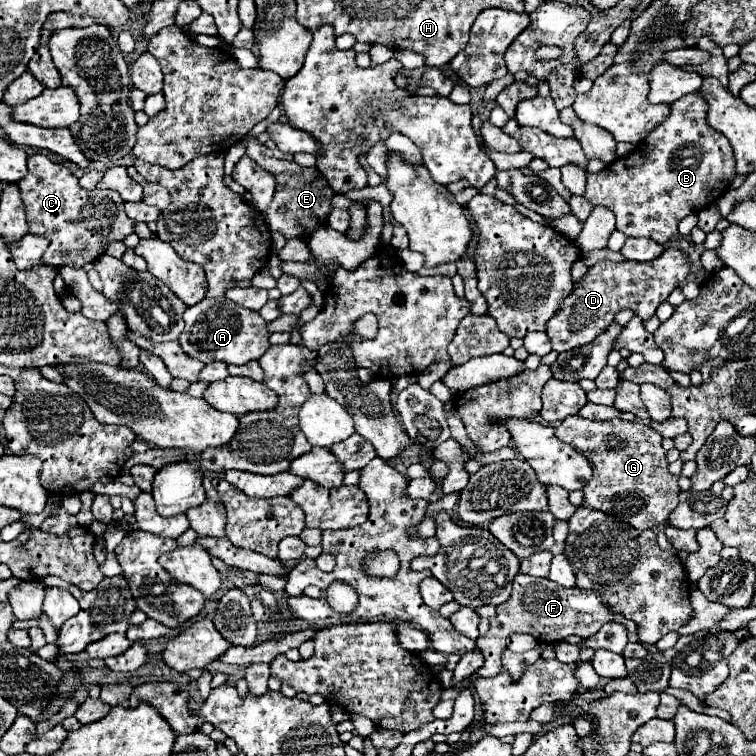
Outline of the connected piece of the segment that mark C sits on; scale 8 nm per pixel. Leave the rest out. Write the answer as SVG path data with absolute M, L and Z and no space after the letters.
M44 154L28 158L28 174L18 182L18 186L26 206L30 232L40 234L50 242L42 256L42 262L50 266L80 268L104 254L110 242L124 240L134 232L134 220L126 216L120 194L102 188L84 190L66 166L52 162Z

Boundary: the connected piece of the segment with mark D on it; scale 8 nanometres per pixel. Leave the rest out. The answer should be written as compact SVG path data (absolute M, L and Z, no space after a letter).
M666 248L652 262L598 262L588 268L586 276L574 286L572 294L560 302L560 310L548 320L546 334L556 352L566 352L584 344L590 344L600 336L614 320L620 310L632 310L638 318L648 320L654 316L660 302L664 302L670 292L680 286L690 274L690 260L678 248Z

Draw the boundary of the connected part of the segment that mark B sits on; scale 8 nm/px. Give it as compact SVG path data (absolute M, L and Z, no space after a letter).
M700 90L670 104L670 116L660 126L656 126L632 154L622 158L626 168L620 168L618 158L610 162L602 172L588 174L584 198L594 206L602 204L610 208L616 216L616 228L626 236L644 236L652 238L658 244L666 244L668 240L678 236L678 222L692 212L704 210L704 206L714 206L714 202L728 190L732 178L736 176L732 146L724 138L724 134L708 126L706 110L708 102L704 100Z

